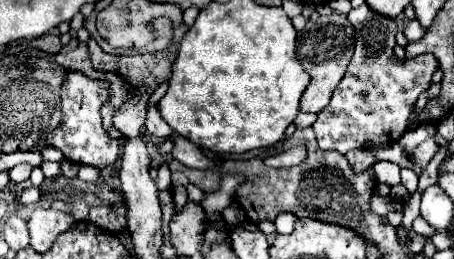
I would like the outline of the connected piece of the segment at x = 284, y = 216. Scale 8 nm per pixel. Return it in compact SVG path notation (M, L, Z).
M280 213L275 219L278 234L290 234L294 230L295 217L291 213Z

